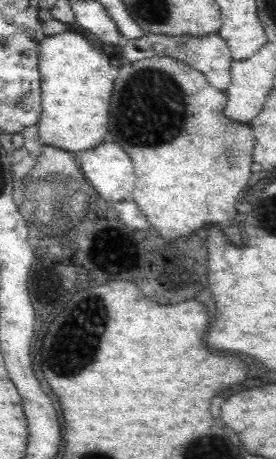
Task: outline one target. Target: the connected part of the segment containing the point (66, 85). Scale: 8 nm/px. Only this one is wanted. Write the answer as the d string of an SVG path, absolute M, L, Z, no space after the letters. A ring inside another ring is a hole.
M72 31L48 35L37 46L36 52L38 52L40 74L40 102L42 102L40 104L42 114L36 125L42 142L72 154L98 146L108 132L108 108L110 108L110 96L112 96L112 84L114 84L108 56L104 56L96 44L92 46L84 36Z

